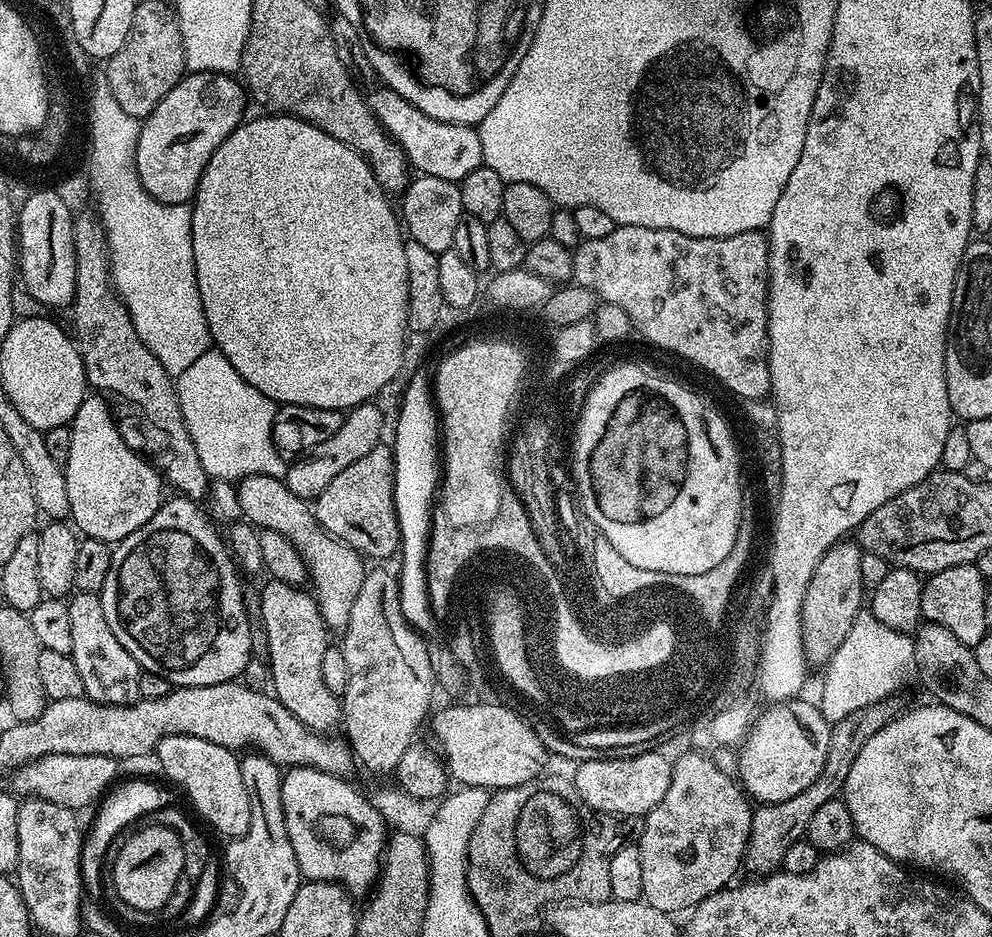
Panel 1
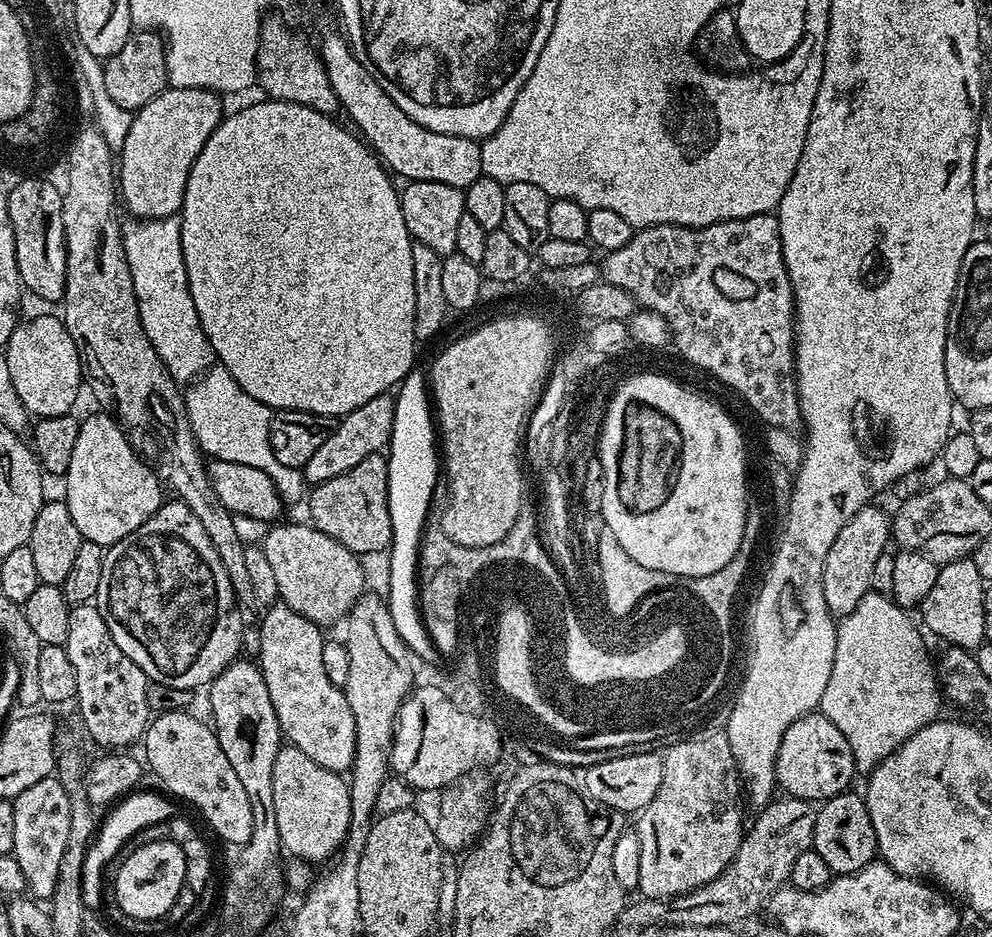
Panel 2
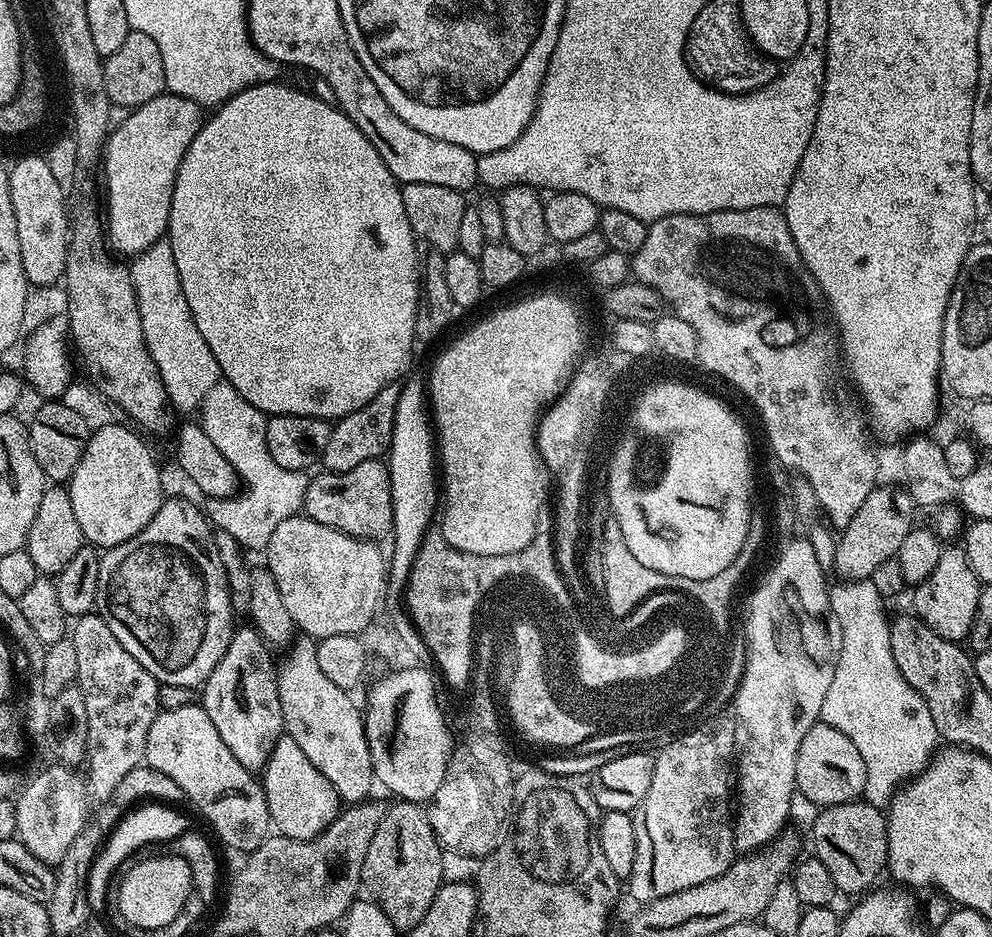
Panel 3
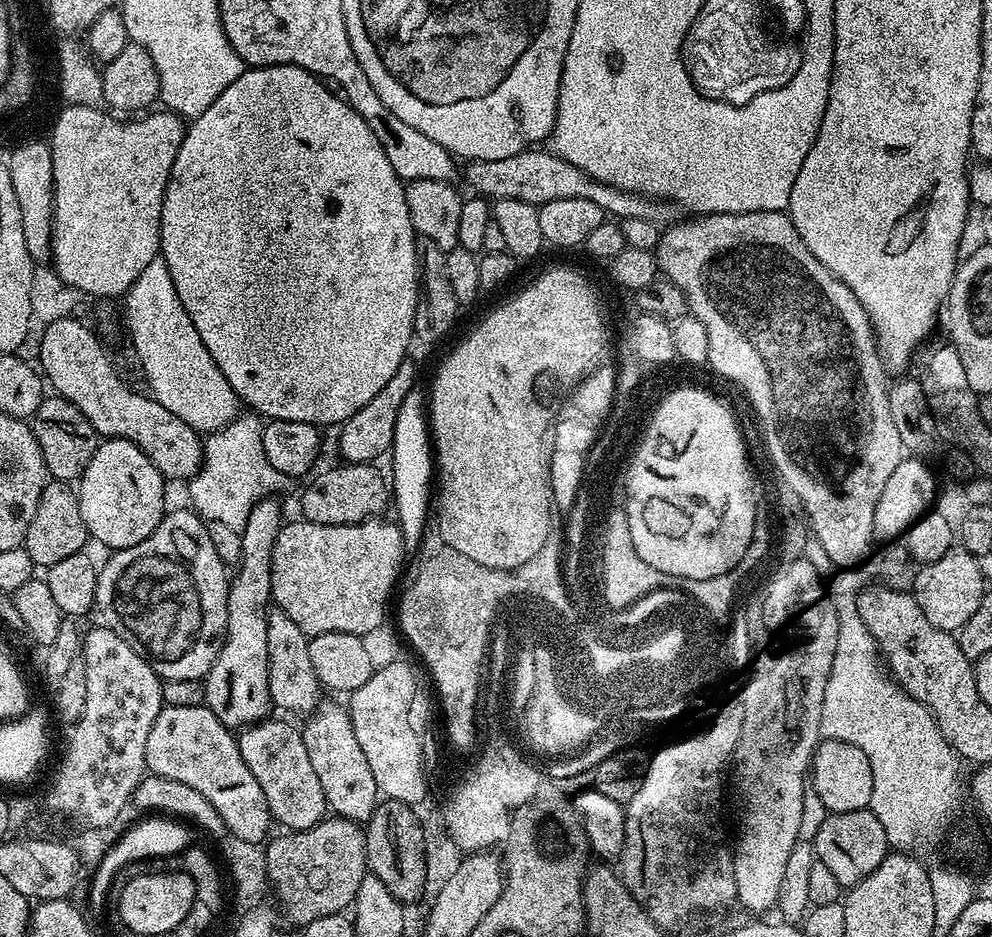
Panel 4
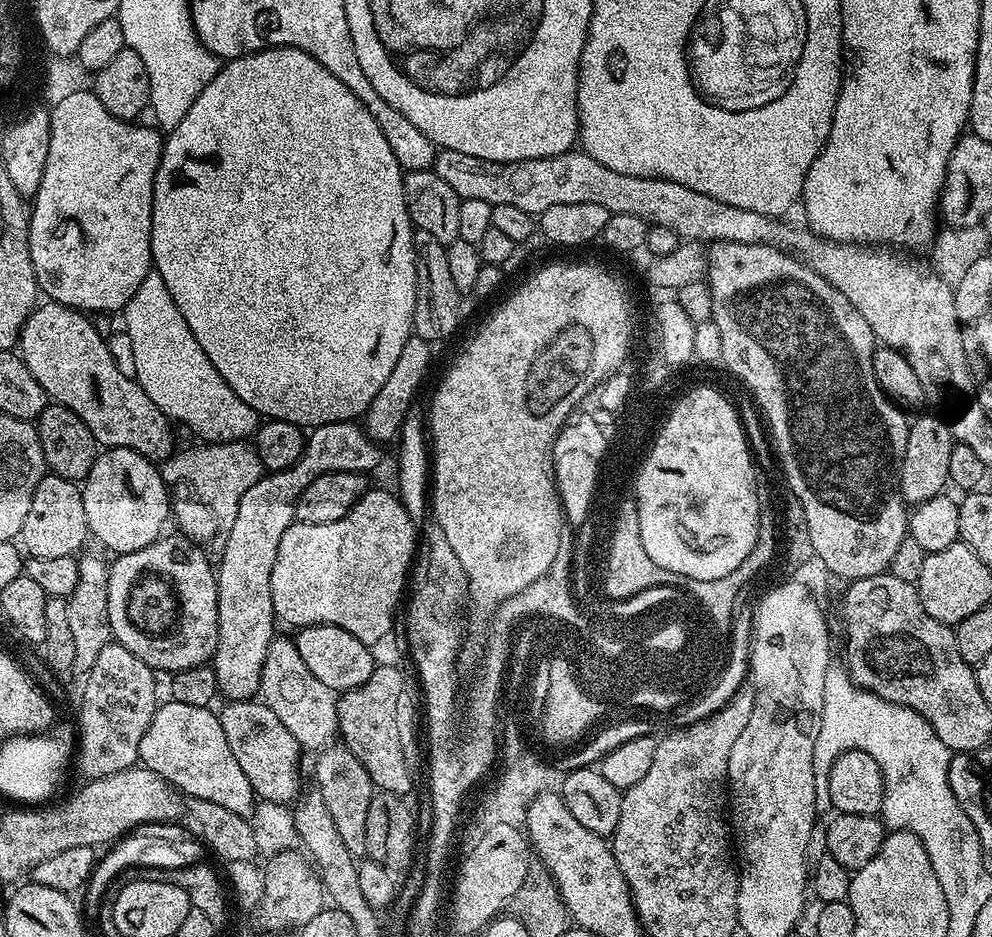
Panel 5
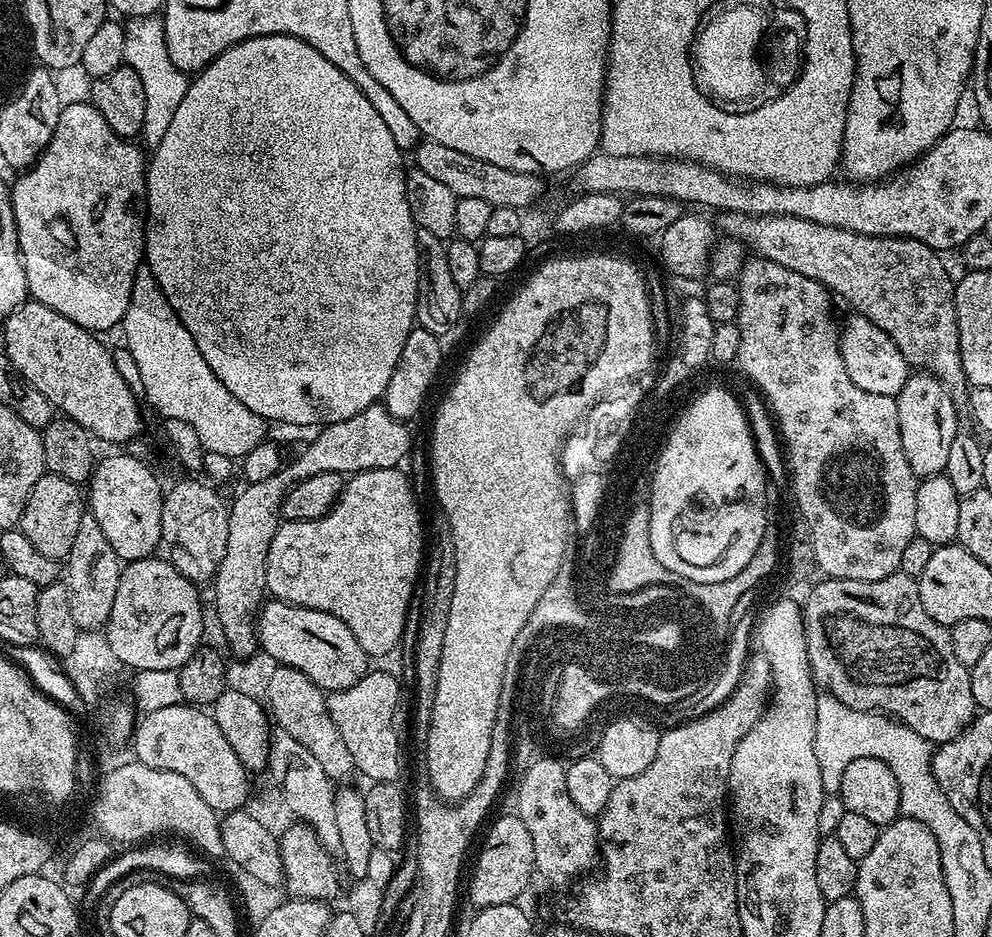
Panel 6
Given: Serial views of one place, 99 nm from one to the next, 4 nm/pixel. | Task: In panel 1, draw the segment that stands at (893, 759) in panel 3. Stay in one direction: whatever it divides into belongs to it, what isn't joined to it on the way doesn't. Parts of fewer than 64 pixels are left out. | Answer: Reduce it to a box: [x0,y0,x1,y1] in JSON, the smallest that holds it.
[818,610,916,725]

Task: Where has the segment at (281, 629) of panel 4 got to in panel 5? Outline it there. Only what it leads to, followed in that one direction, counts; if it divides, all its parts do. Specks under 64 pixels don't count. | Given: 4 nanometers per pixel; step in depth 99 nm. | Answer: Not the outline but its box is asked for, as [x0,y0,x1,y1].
[258,635,338,753]

